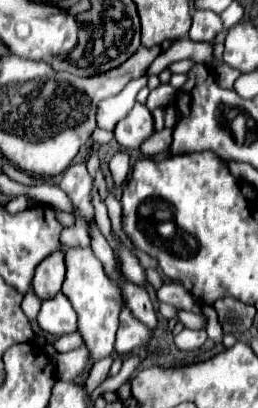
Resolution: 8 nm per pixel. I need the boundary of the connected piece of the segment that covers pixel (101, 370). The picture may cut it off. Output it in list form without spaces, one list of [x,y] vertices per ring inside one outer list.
[[[111,356],[101,358],[101,360],[97,360],[97,362],[95,362],[95,366],[93,366],[93,370],[91,370],[89,378],[85,380],[85,386],[87,386],[87,390],[89,390],[89,392],[93,392],[93,390],[95,390],[95,388],[105,380],[105,376],[107,376],[107,372],[109,372],[111,364],[113,364],[113,358],[111,358]]]

